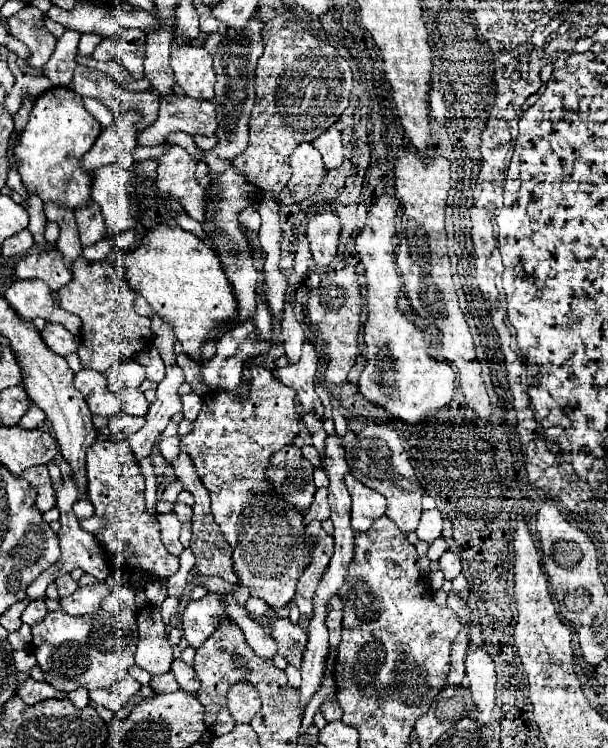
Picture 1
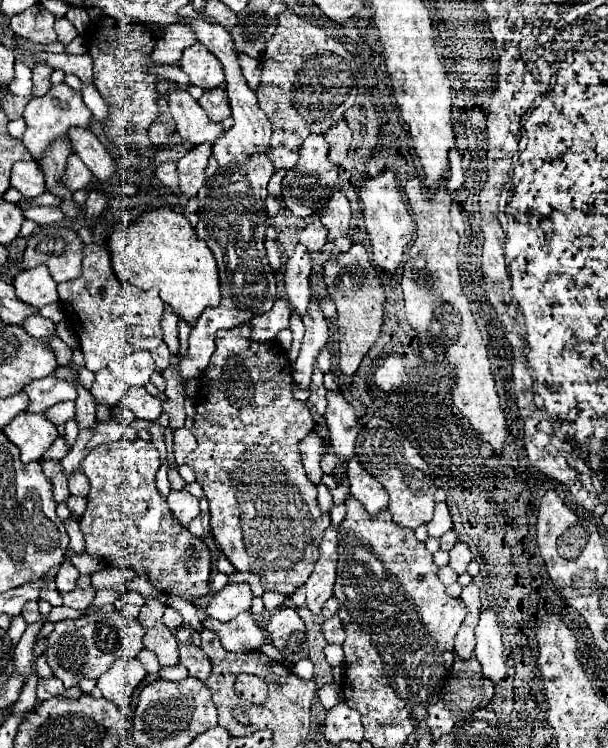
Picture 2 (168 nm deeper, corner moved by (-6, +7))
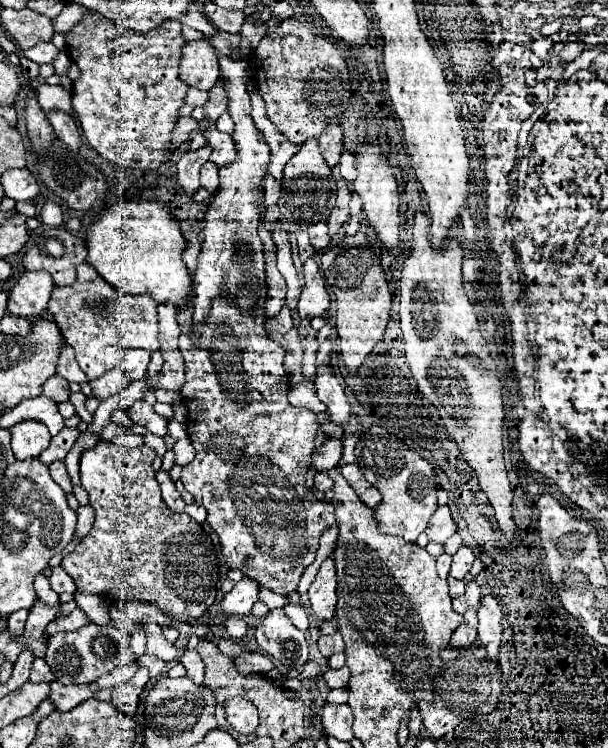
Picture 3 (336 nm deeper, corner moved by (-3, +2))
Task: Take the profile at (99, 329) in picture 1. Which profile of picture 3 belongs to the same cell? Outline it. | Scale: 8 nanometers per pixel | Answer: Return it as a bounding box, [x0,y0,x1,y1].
[47,263,159,381]

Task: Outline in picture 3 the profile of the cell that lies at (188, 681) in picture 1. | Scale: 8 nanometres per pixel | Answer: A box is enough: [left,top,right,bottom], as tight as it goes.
[181,649,205,685]

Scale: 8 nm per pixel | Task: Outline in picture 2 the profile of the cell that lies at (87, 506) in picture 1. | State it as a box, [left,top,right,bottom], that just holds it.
[70,470,90,498]

